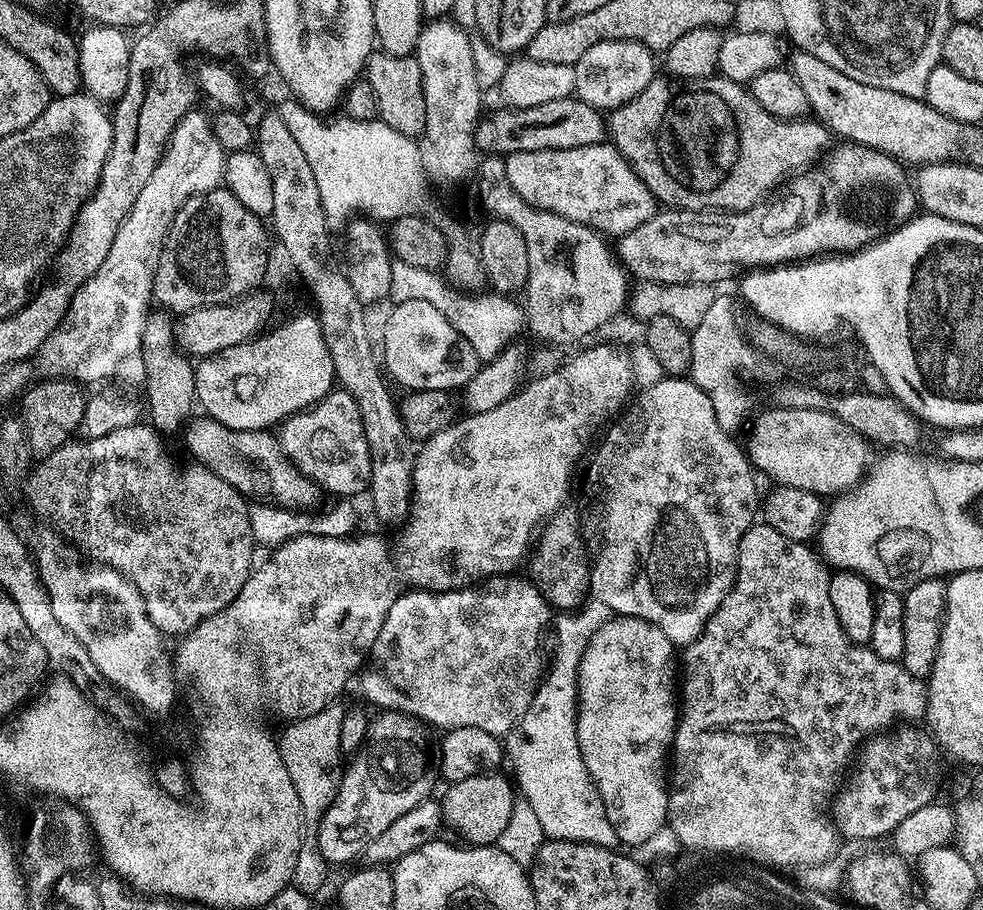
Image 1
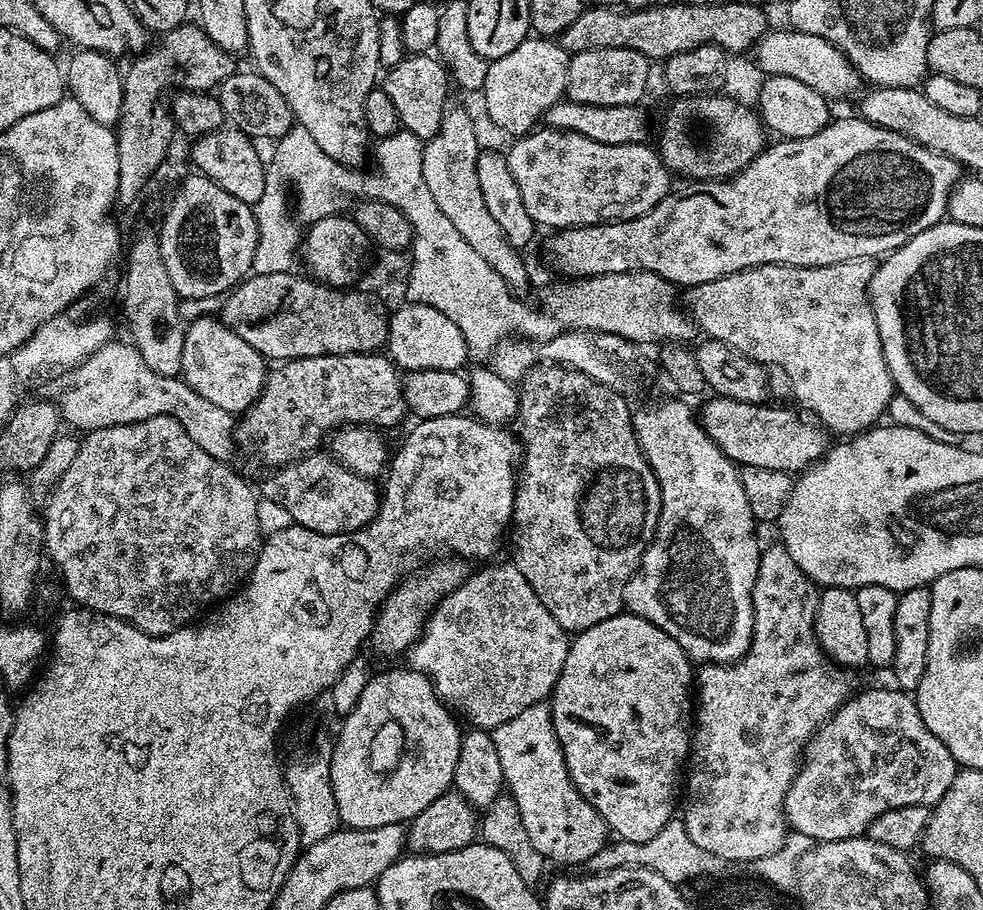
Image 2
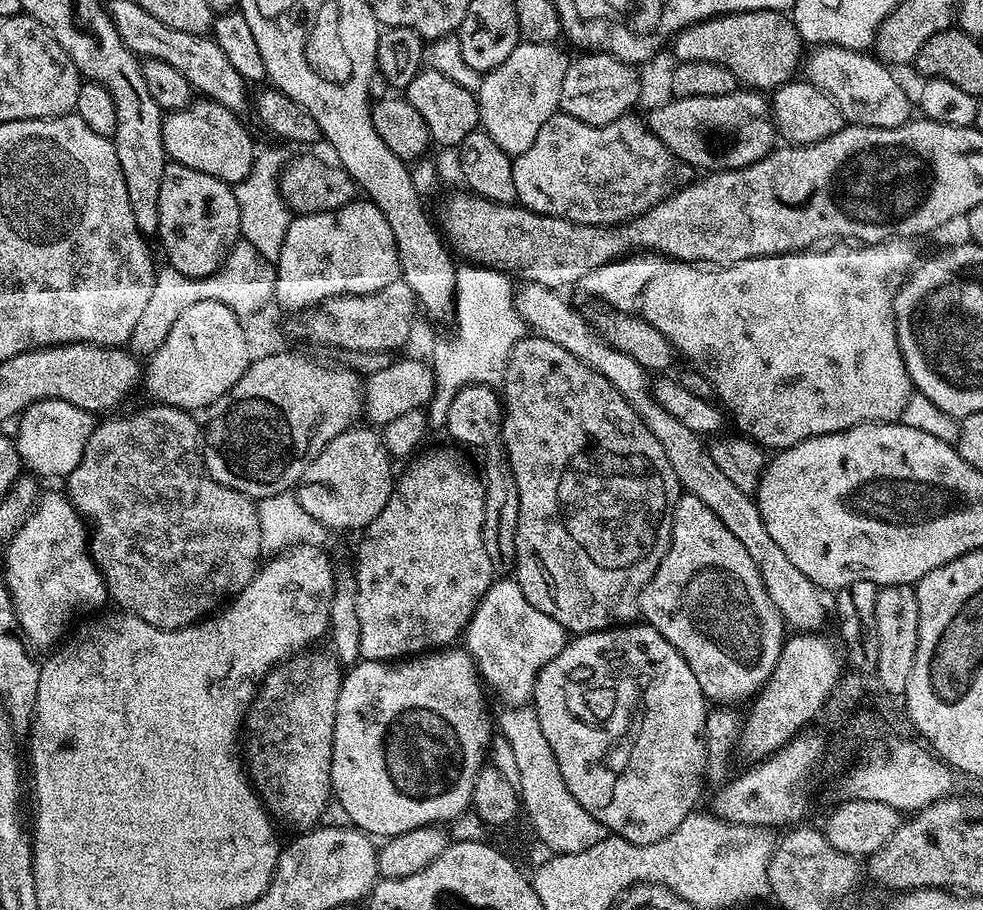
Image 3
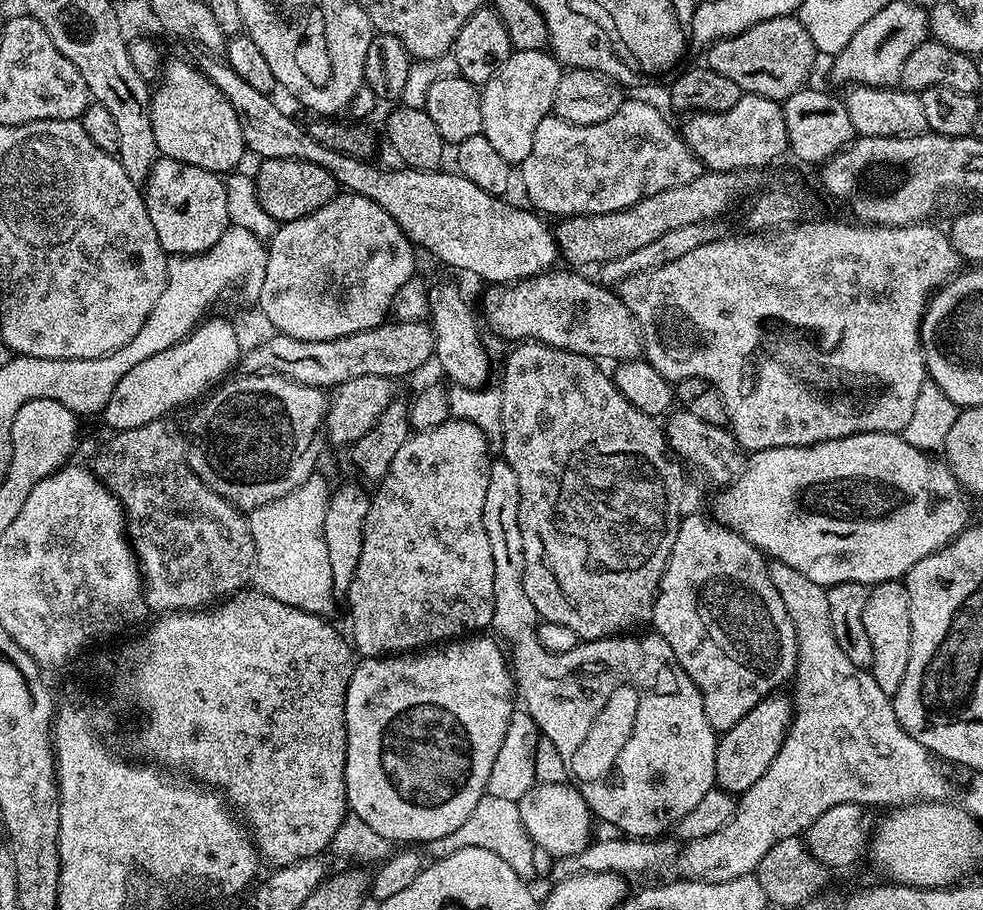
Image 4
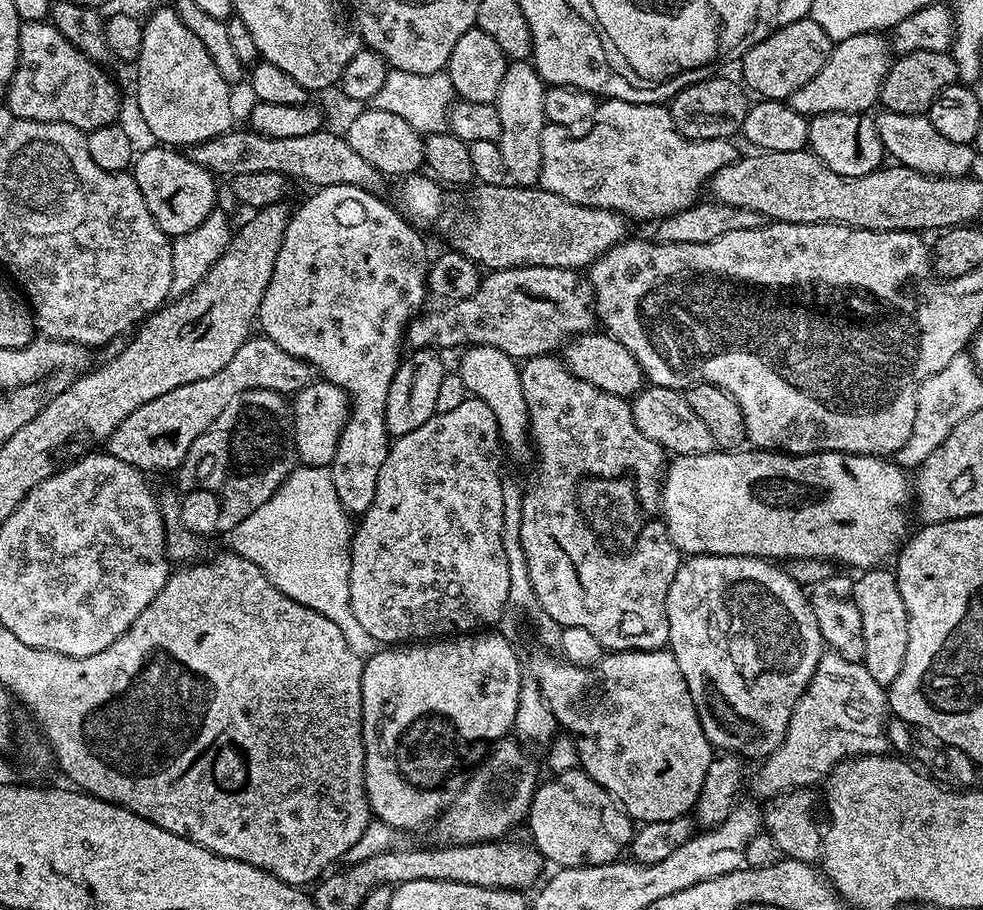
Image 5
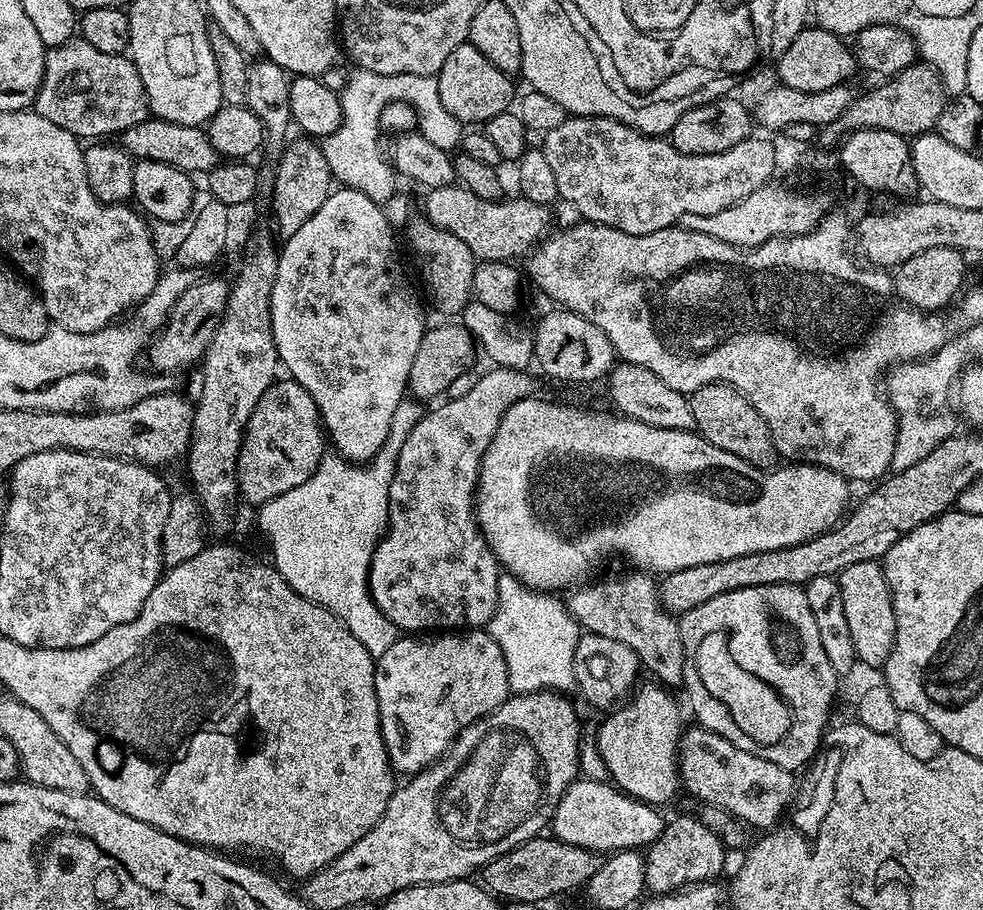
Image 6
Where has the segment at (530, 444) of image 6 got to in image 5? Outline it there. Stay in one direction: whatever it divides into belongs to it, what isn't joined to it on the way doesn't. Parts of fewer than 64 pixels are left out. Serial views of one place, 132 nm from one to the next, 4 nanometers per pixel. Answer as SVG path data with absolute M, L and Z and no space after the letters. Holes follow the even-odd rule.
M473 344L463 349L464 357L460 360L458 374L462 382L466 382L469 393L477 400L484 400L490 406L496 425L500 427L500 438L505 449L520 456L530 448L528 431L528 407L522 394L520 368L512 357L502 354L502 350L494 350L494 346ZM717 450L706 454L690 454L676 456L665 467L660 489L660 502L664 523L668 525L668 537L672 545L682 554L688 556L758 556L773 562L787 562L798 558L818 558L831 560L833 565L849 564L855 570L867 570L885 563L884 560L895 557L898 549L905 543L909 535L908 504L913 503L914 488L910 476L899 463L878 456L863 456L862 454L846 454L845 452L815 452L805 456L793 456L786 452L775 450Z

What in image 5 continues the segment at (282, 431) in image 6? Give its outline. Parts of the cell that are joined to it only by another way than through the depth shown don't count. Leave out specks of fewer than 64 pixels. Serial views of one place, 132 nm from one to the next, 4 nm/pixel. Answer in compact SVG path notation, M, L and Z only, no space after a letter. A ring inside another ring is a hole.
M323 378L313 379L301 392L295 393L290 404L290 440L301 465L310 468L328 468L331 465L338 438L348 421L349 407L347 394Z

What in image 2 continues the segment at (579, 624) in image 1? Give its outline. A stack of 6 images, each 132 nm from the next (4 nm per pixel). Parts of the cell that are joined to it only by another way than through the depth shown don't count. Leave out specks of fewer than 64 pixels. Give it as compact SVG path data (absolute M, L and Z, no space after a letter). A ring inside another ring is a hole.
M538 703L526 707L508 722L491 729L494 745L498 749L499 761L502 762L502 774L506 785L507 795L511 796L518 806L522 823L530 834L530 841L545 861L556 864L587 865L598 850L602 850L610 840L610 829L605 820L582 798L582 794L574 786L570 774L566 770L566 758L562 754L562 746L558 742L558 734L554 732L552 710L547 703Z

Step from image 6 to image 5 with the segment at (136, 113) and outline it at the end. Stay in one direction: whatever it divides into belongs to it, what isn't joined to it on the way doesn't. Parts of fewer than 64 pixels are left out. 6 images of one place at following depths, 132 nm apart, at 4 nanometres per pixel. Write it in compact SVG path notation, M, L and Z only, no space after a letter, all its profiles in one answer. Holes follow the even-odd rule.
M29 20L21 23L18 34L18 62L14 78L8 87L6 106L18 118L38 122L63 122L87 134L107 124L115 124L120 117L120 92L116 84L103 72L101 65L82 54L50 22Z

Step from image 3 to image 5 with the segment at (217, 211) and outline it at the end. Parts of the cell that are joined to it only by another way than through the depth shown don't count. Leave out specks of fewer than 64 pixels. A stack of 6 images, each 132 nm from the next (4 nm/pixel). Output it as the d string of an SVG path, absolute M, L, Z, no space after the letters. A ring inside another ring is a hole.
M152 146L135 157L130 174L138 182L138 190L142 190L142 198L146 198L146 210L154 218L156 225L170 238L190 234L217 207L216 184L211 172L198 166L191 155L171 146Z

